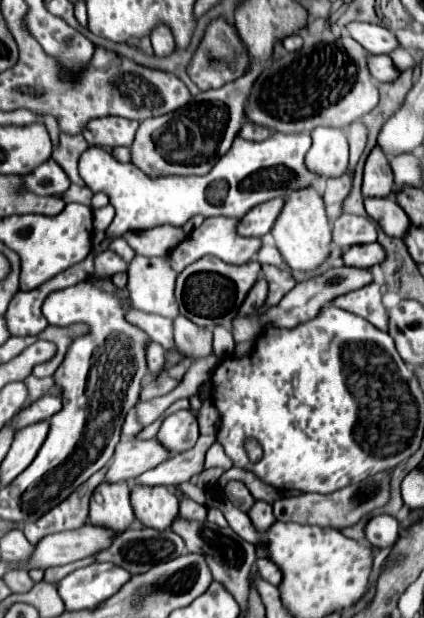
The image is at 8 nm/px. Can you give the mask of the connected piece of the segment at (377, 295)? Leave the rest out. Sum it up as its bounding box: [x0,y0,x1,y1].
[333,283,389,331]

